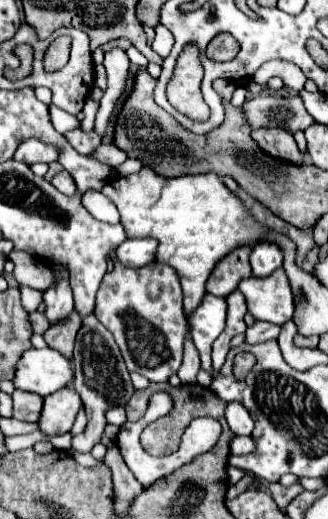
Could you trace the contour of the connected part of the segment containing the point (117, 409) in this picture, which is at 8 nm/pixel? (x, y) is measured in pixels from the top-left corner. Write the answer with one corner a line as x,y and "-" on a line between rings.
113,405
107,410
107,422
121,426
125,422
125,409
121,405

